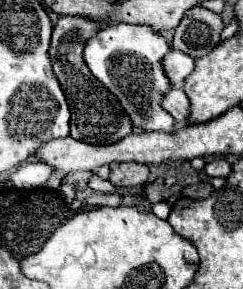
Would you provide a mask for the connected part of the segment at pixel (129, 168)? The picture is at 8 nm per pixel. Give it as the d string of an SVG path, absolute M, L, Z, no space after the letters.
M120 163L118 167L112 169L110 173L110 181L116 185L116 187L142 187L146 181L148 181L148 175L150 175L150 169L146 165L140 165L140 163Z

